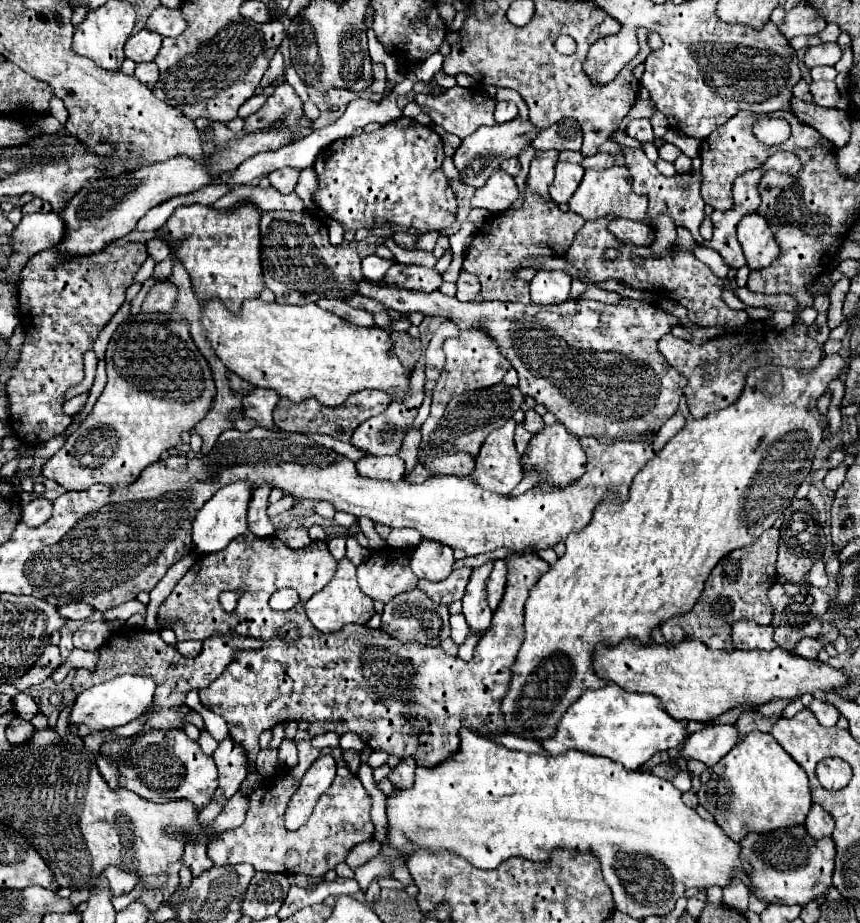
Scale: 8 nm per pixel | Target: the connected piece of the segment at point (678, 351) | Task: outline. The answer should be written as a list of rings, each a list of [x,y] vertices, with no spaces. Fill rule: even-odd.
[[[797,322],[785,330],[779,330],[777,338],[767,338],[763,334],[725,334],[701,346],[675,336],[663,336],[659,340],[659,350],[667,358],[667,362],[689,380],[685,398],[689,404],[689,412],[695,418],[703,418],[711,412],[727,408],[729,404],[735,404],[745,388],[745,378],[751,368],[761,368],[763,364],[773,362],[775,366],[815,370],[823,354],[819,344],[807,336],[807,328],[797,326]]]

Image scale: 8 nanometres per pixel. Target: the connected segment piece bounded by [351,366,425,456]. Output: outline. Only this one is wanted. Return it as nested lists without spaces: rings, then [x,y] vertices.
[[[415,366],[413,374],[411,374],[411,392],[405,398],[405,402],[391,402],[385,412],[381,412],[379,416],[373,416],[369,420],[365,420],[353,432],[351,444],[355,448],[363,450],[365,454],[371,454],[371,456],[393,456],[393,454],[399,454],[399,450],[403,446],[405,432],[413,424],[413,420],[417,416],[417,410],[419,410],[419,406],[423,402],[423,382],[425,382],[425,366]]]

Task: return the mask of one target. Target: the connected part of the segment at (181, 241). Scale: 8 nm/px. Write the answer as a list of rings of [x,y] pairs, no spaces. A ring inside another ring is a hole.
[[[203,204],[179,206],[167,220],[167,224],[157,230],[157,236],[167,240],[177,260],[185,266],[193,284],[193,292],[201,302],[217,298],[225,304],[227,310],[239,314],[243,302],[249,298],[259,298],[261,290],[265,288],[261,272],[261,250],[259,250],[259,218],[261,212],[257,212],[257,208],[253,208],[251,204],[241,204],[241,208],[237,206],[233,212],[217,212]]]

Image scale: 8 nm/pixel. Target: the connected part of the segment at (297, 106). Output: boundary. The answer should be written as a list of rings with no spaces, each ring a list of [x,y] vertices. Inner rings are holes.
[[[285,82],[275,88],[275,92],[267,98],[267,102],[245,120],[245,132],[259,132],[263,128],[271,128],[275,120],[287,120],[287,124],[303,124],[303,132],[299,136],[309,136],[313,132],[311,120],[303,114],[303,102],[295,94],[295,90]]]

